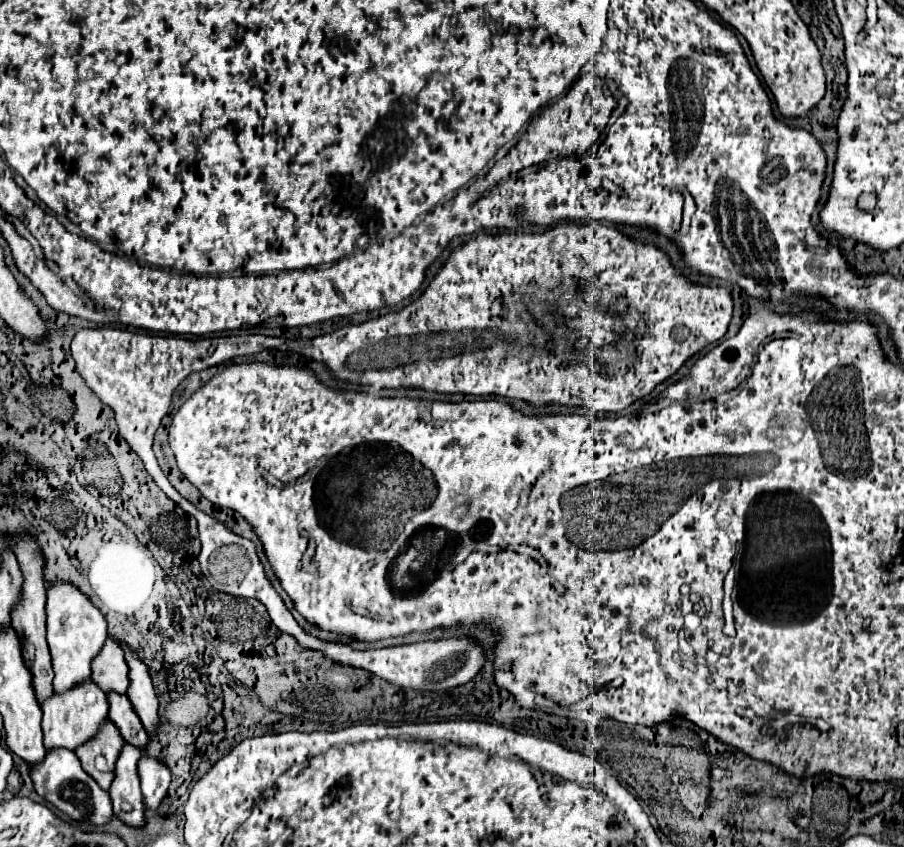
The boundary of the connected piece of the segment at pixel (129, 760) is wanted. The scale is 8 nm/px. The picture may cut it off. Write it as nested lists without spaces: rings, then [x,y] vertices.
[[[125,744],[115,766],[115,780],[109,790],[113,814],[131,828],[143,828],[147,824],[145,804],[143,804],[143,794],[139,788],[139,774],[137,774],[137,762],[141,756],[143,752],[139,748]]]

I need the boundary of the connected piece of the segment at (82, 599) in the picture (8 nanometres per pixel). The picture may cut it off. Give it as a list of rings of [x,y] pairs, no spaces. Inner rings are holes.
[[[69,582],[51,584],[47,590],[47,642],[53,656],[53,690],[63,694],[73,686],[91,678],[91,662],[107,640],[107,622],[103,614],[91,606],[91,600]]]

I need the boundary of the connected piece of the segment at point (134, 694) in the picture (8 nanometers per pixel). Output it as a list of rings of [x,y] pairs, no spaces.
[[[123,648],[123,650],[125,650],[125,660],[129,664],[129,678],[131,678],[127,698],[133,702],[133,710],[139,716],[147,734],[155,736],[159,732],[159,698],[149,678],[149,670],[139,658],[135,658],[131,648]]]

